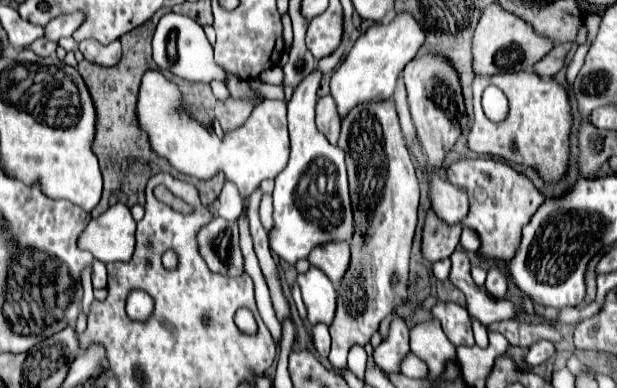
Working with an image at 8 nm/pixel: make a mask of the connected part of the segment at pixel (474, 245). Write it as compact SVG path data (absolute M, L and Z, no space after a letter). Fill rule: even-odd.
M463 226L463 234L461 234L461 248L465 248L467 252L475 252L479 250L481 242L479 242L479 236L475 230L471 230L469 226Z

